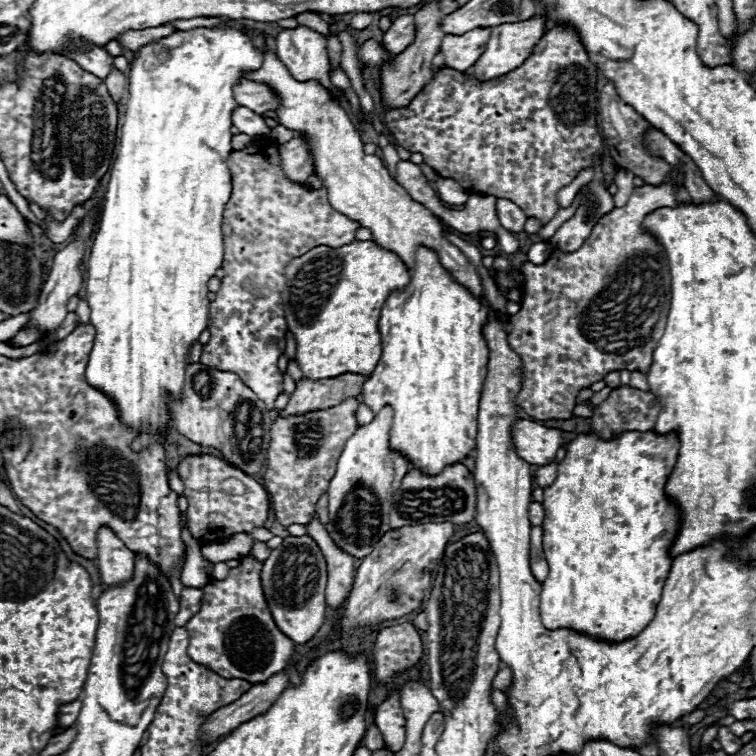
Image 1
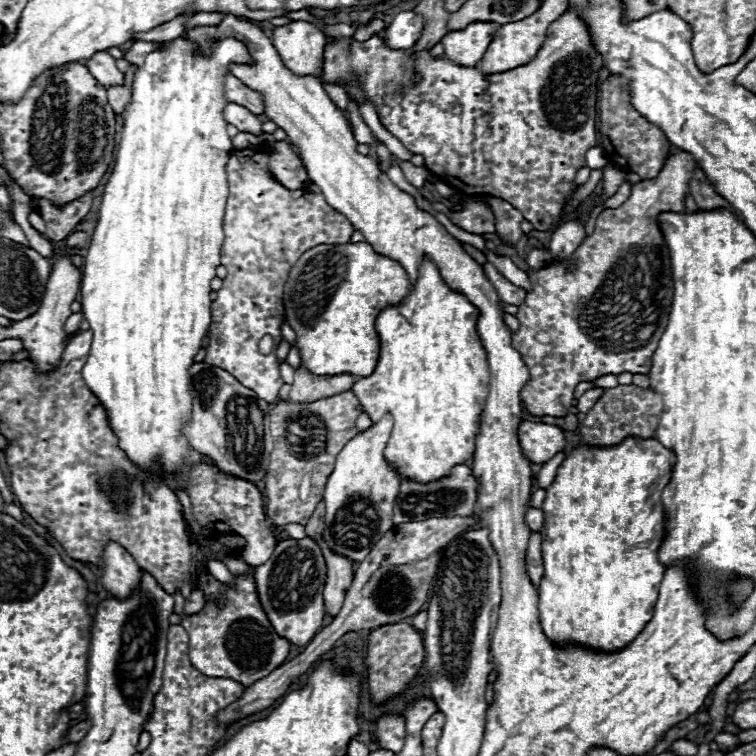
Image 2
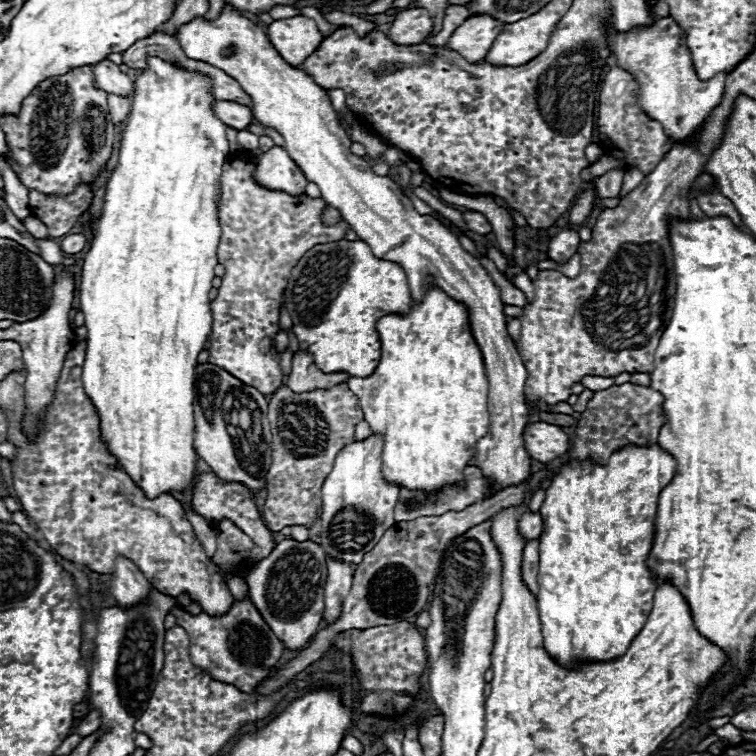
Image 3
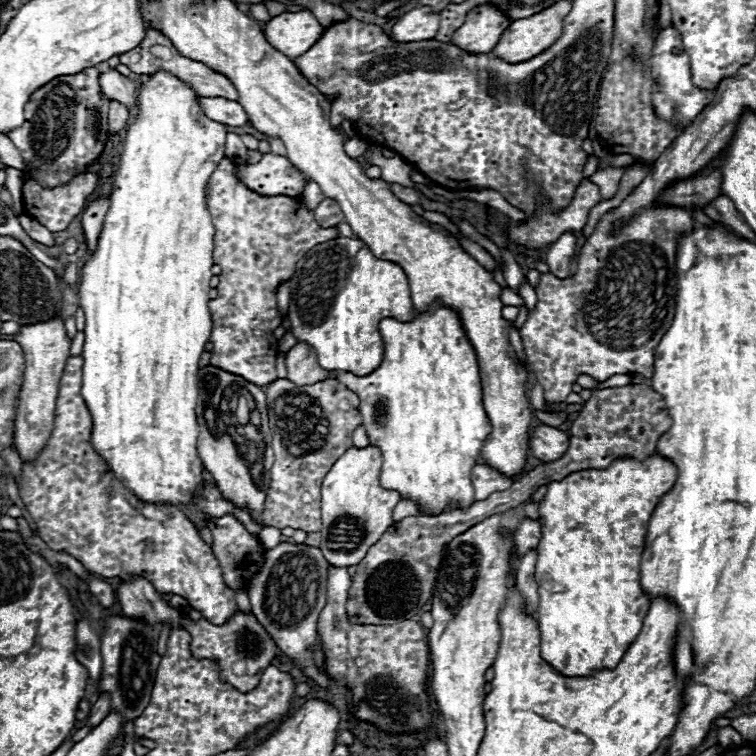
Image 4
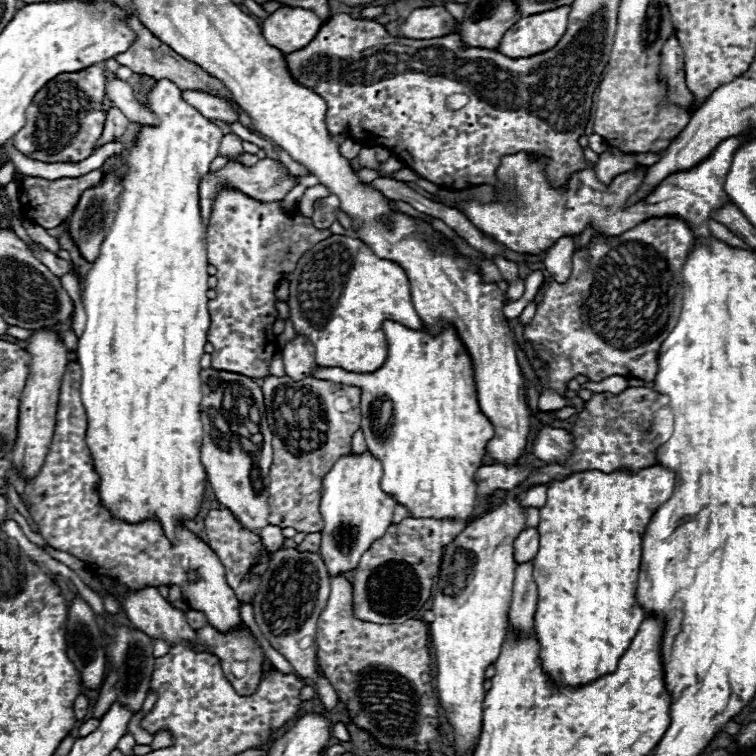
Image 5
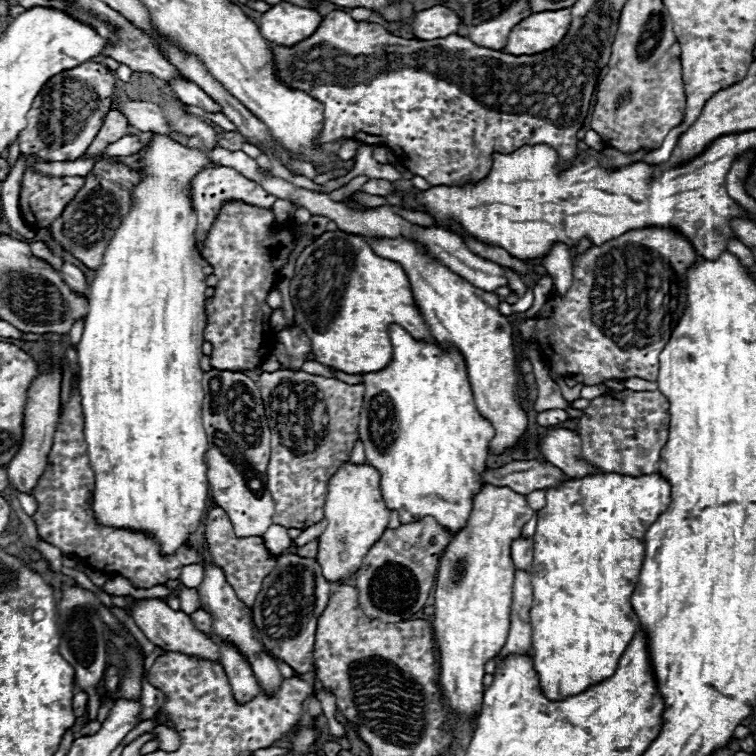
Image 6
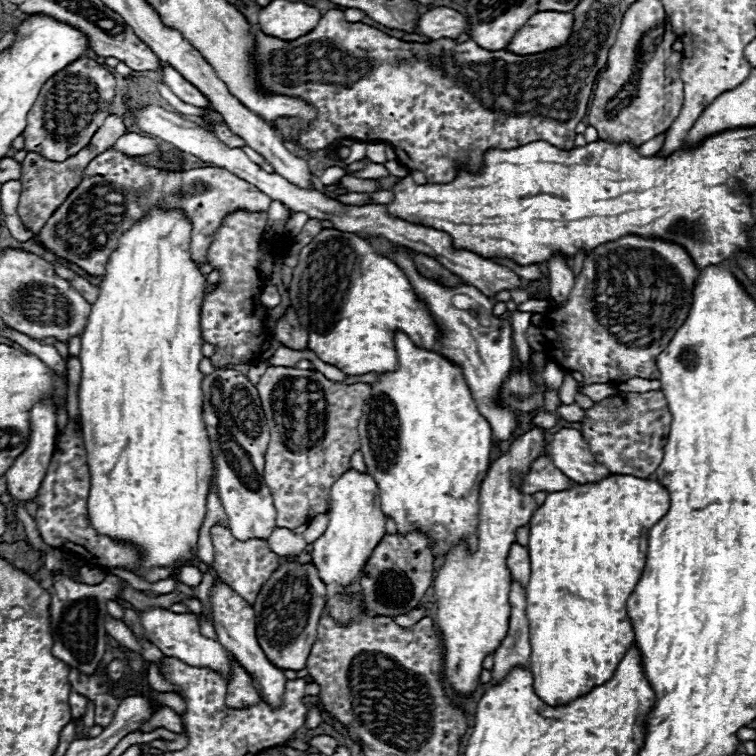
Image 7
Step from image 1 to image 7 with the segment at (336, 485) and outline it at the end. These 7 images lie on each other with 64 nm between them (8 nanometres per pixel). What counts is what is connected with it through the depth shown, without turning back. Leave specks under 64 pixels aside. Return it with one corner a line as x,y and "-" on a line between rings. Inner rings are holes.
354,468
346,470
330,488
330,506
326,514
330,522
326,532
312,542
312,564
318,568
324,584
338,582
346,586
360,578
364,564
384,536
386,516
380,508
378,484
368,472
358,472

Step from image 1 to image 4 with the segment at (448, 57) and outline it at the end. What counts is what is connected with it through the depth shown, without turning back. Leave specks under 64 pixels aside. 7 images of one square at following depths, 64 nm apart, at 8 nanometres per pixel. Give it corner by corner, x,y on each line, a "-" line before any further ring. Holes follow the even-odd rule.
480,4
466,16
450,42
468,54
488,54
510,24
512,20
508,20
500,10
490,4

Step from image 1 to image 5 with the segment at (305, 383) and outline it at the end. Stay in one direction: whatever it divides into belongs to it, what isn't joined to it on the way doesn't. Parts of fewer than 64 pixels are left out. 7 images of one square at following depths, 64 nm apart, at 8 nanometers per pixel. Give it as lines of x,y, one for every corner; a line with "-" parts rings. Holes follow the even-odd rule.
296,336
296,340
282,350
282,360
286,374
292,380
304,380
312,376
312,370
318,366
314,360
314,346
304,336

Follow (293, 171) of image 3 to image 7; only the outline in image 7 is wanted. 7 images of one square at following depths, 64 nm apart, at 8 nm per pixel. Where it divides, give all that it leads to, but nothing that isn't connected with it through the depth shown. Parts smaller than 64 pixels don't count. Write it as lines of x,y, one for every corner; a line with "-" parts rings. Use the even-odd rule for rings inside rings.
108,148
86,166
86,176
82,178
82,184
52,214
52,218
34,238
38,238
44,248
52,250
56,256
78,264
88,274
102,276
104,264
110,252
116,248
120,234
126,232
136,218
144,216
144,212
154,202
164,202
170,208
180,208
192,220
194,230
190,252
196,262
206,262
212,234
222,224
222,218
226,214
234,210
266,212
272,200
270,196
224,168
208,166
166,174
158,168
140,166
130,156

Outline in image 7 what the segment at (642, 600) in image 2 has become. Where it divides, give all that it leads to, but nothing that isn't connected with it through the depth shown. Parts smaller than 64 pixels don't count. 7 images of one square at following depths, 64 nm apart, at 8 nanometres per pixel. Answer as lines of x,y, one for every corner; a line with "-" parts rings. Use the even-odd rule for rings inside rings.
612,474
600,482
594,484
572,484
568,490
560,492
550,492
546,496
544,506
540,506
532,518
530,518
530,540
528,540
528,550
530,550
530,582
528,582
528,602
526,602
526,616
530,622
530,670
534,674
534,690
536,694
548,704
548,706
562,706
578,696
588,694
592,688
608,682
618,666
618,662
624,658
626,650
634,644
634,628
632,622
628,620
626,612
626,600
634,592
644,564
646,564
646,542
648,542
648,532
650,528
668,512
670,508
670,494
668,490
658,482
658,480
648,480
648,478
634,478
634,476
620,476

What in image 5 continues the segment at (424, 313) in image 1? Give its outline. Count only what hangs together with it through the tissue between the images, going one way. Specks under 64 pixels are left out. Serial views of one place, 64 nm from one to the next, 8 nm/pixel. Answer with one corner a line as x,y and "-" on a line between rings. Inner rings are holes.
384,322
382,332
388,342
388,356
386,364
382,364
376,372
354,374
342,372
342,368
320,368
314,376
360,388
360,430
364,432
368,450
382,462
380,486
386,494
396,496
396,502
404,504
414,518
464,520
472,514
478,502
474,474
482,466
488,440
494,436
492,422
478,406
472,358
452,324
438,334
430,334
426,326
412,330
398,322

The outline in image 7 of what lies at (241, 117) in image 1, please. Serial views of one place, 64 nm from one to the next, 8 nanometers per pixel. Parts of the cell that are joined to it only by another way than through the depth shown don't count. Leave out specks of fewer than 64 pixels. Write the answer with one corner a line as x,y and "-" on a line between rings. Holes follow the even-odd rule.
164,64
162,80
164,80
164,84
166,84
182,102
192,104
192,106
198,106
198,108
210,108
208,98
206,98
198,88
194,88
188,80
184,80
170,64

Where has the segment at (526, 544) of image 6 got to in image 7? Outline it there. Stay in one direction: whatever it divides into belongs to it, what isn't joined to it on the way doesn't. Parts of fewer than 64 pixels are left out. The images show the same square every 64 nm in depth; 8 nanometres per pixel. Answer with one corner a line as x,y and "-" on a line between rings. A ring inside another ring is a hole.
514,542
514,548
510,548
510,556
508,556
508,568
512,574
512,580
520,580
524,586
530,580
530,554
528,554
528,546
520,546
518,542

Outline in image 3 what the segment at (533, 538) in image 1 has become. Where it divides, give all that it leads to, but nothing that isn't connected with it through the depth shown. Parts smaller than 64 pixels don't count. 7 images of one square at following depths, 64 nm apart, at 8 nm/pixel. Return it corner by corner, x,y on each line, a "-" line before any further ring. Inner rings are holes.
530,540
522,556
522,580
532,594
538,594
538,564
540,564
538,546
540,546
540,540

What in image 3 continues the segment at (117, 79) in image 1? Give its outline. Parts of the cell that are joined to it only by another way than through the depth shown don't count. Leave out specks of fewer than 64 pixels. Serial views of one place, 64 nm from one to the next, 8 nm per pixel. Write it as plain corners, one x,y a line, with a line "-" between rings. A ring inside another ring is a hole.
110,94
108,96
108,106
110,106
110,116
112,116
114,124
124,122
126,116
130,114
130,98
126,98
126,96

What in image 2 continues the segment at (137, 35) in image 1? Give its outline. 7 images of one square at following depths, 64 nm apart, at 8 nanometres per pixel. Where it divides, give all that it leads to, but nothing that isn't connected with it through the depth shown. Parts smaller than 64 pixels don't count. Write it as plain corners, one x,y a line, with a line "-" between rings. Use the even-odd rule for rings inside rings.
188,14
188,16
178,16
178,18
174,18
174,20
166,22
166,24
160,24
160,26
156,26
156,28
148,30
148,32
140,32
138,36
132,36
130,44
136,42
136,40
146,40
146,42
174,40
174,38
178,38
178,36
184,34
184,26
182,26
182,24
184,24
186,20
190,20
190,18
192,18
192,14

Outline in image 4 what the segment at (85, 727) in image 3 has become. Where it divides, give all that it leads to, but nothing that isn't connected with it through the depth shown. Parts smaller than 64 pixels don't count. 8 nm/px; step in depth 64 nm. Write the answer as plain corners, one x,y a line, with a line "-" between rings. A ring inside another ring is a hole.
107,693
102,694
93,705
86,719
86,725
94,728
107,716
110,711
110,698

